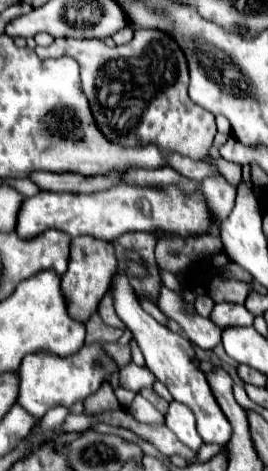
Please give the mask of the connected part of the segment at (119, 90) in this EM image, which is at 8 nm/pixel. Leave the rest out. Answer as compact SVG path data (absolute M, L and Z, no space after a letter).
M137 29L133 39L127 45L115 45L115 47L107 47L101 39L55 39L53 45L49 47L37 47L35 53L41 59L67 55L79 63L83 91L91 103L95 121L99 121L99 129L103 129L103 135L111 137L111 141L117 141L121 145L147 145L155 141L161 149L175 151L195 161L209 155L209 147L217 131L215 117L213 113L195 105L189 99L187 61L179 45L169 35L161 31L151 31L151 29Z

